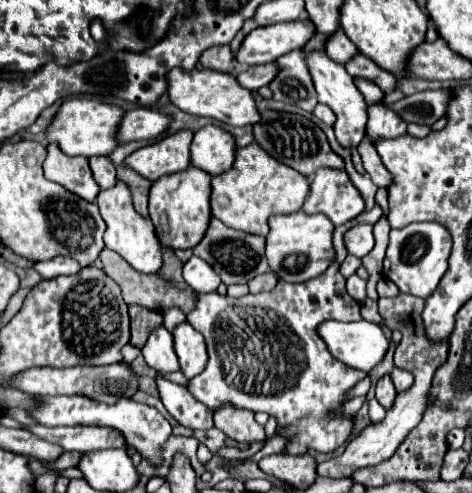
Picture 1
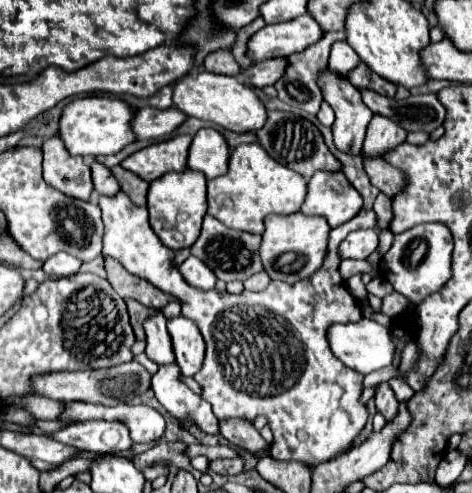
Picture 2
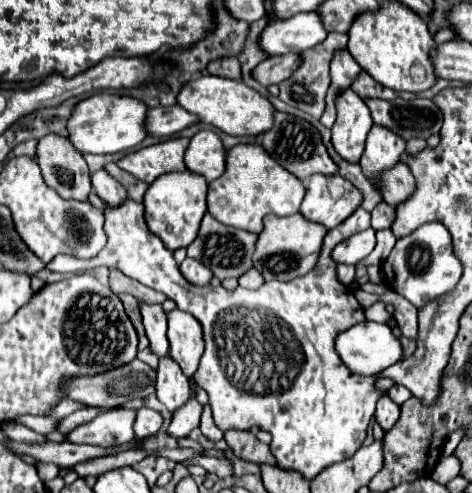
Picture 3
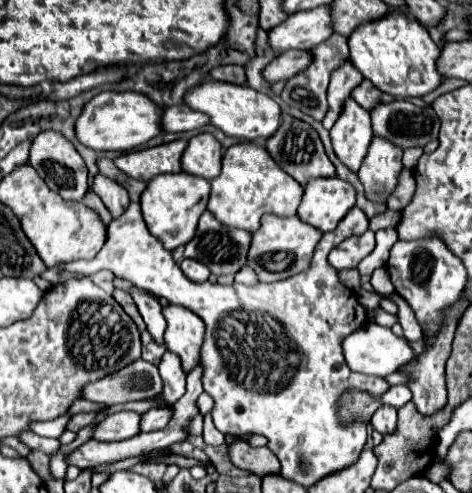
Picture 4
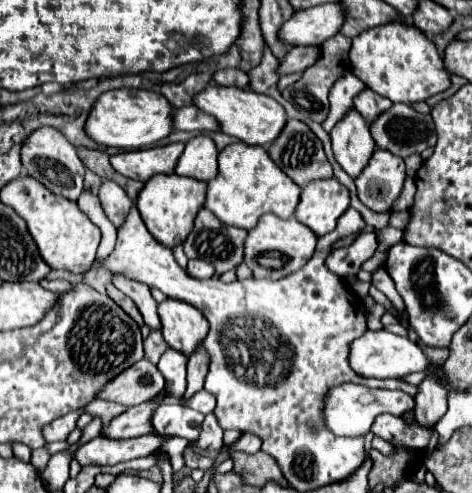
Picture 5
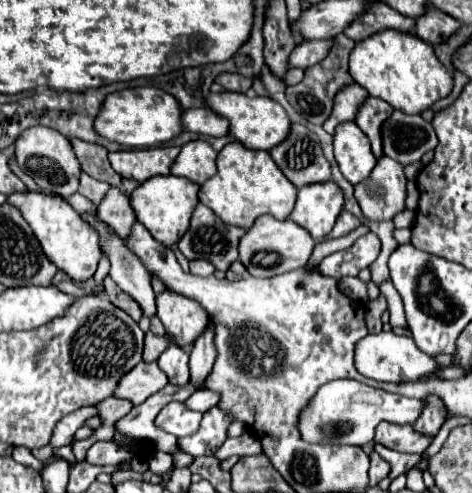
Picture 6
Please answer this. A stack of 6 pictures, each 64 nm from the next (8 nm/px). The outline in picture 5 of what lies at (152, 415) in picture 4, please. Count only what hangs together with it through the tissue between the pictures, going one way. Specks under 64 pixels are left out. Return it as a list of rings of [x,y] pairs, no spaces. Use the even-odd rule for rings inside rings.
[[[162,404],[152,416],[152,428],[158,434],[174,434],[192,442],[202,420],[204,416],[196,410],[182,408],[180,404]]]

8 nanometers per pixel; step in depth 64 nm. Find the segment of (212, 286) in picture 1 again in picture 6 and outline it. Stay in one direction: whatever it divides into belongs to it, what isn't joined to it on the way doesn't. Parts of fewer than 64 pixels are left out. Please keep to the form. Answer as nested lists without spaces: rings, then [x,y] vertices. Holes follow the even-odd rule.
[[[190,260],[190,272],[194,276],[212,276],[216,268],[208,260]]]

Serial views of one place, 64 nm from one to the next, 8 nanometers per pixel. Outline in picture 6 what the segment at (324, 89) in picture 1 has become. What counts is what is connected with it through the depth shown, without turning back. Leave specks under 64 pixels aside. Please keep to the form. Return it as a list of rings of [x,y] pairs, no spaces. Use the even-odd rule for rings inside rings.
[[[354,120],[340,124],[336,128],[336,132],[334,132],[334,156],[336,156],[336,162],[342,170],[342,174],[352,184],[358,184],[360,180],[368,178],[370,170],[376,164],[368,136],[360,130],[360,126]]]

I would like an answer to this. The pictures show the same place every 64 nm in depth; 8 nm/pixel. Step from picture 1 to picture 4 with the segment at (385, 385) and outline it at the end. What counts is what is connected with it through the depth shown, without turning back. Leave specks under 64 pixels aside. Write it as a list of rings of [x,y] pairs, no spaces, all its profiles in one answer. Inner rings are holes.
[[[384,404],[374,412],[370,422],[372,422],[374,430],[378,430],[380,434],[390,434],[390,432],[396,430],[396,420],[398,420],[398,410]]]

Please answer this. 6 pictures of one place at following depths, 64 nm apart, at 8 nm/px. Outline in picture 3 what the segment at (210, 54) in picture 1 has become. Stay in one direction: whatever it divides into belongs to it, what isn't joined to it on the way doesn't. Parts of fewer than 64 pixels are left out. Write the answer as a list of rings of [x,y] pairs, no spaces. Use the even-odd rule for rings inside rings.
[[[224,56],[224,58],[216,58],[206,66],[208,74],[214,76],[222,76],[222,78],[234,78],[238,80],[242,76],[240,72],[240,62],[234,56]]]

